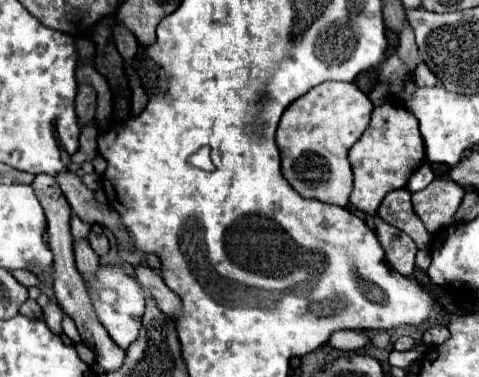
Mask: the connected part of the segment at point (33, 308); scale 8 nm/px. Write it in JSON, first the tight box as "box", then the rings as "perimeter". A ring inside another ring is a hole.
{"box":[20,300,42,318],"perimeter":[[[26,300],[26,302],[20,306],[20,314],[26,314],[28,318],[40,318],[40,316],[42,316],[42,308],[38,306],[36,300]]]}

